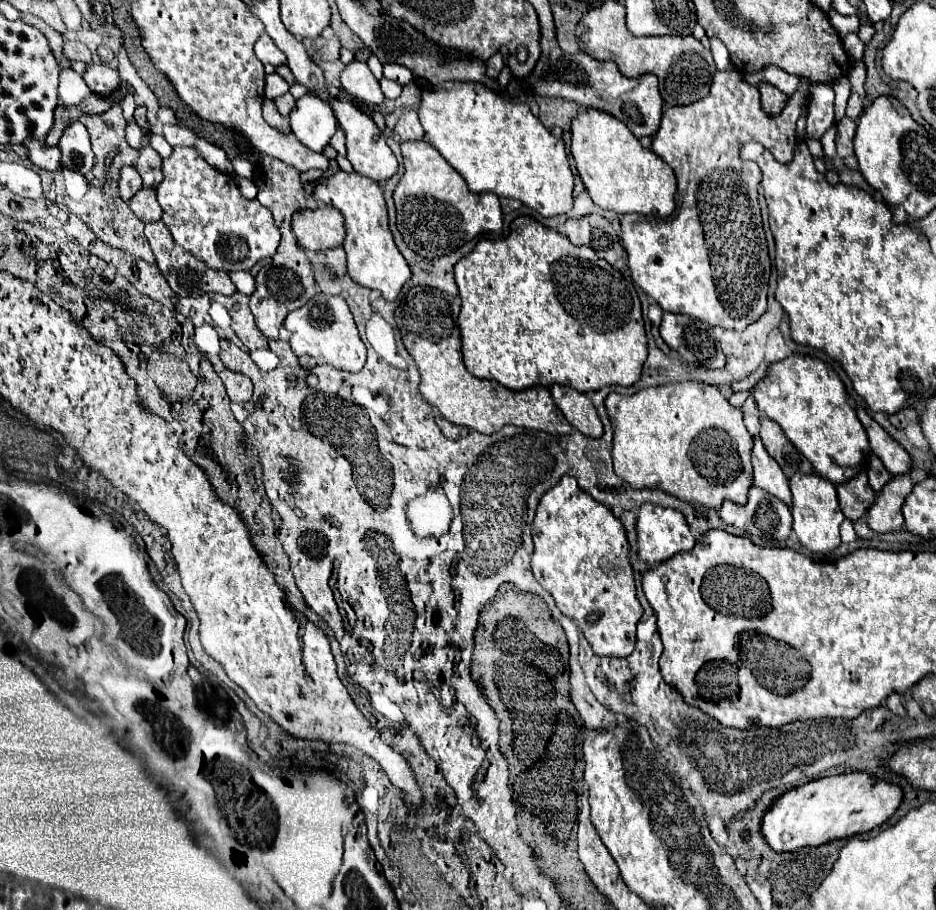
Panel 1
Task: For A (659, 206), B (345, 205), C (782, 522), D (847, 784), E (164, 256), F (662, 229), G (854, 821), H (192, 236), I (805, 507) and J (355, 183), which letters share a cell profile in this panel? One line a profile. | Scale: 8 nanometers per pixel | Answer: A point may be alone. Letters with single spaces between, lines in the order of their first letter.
A
B J
C
D G
E
F
H
I

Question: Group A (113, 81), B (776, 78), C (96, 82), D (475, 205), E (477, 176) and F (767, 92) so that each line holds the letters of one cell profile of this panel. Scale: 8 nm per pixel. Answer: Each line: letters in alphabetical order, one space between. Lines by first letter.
A C
B
D
E
F

